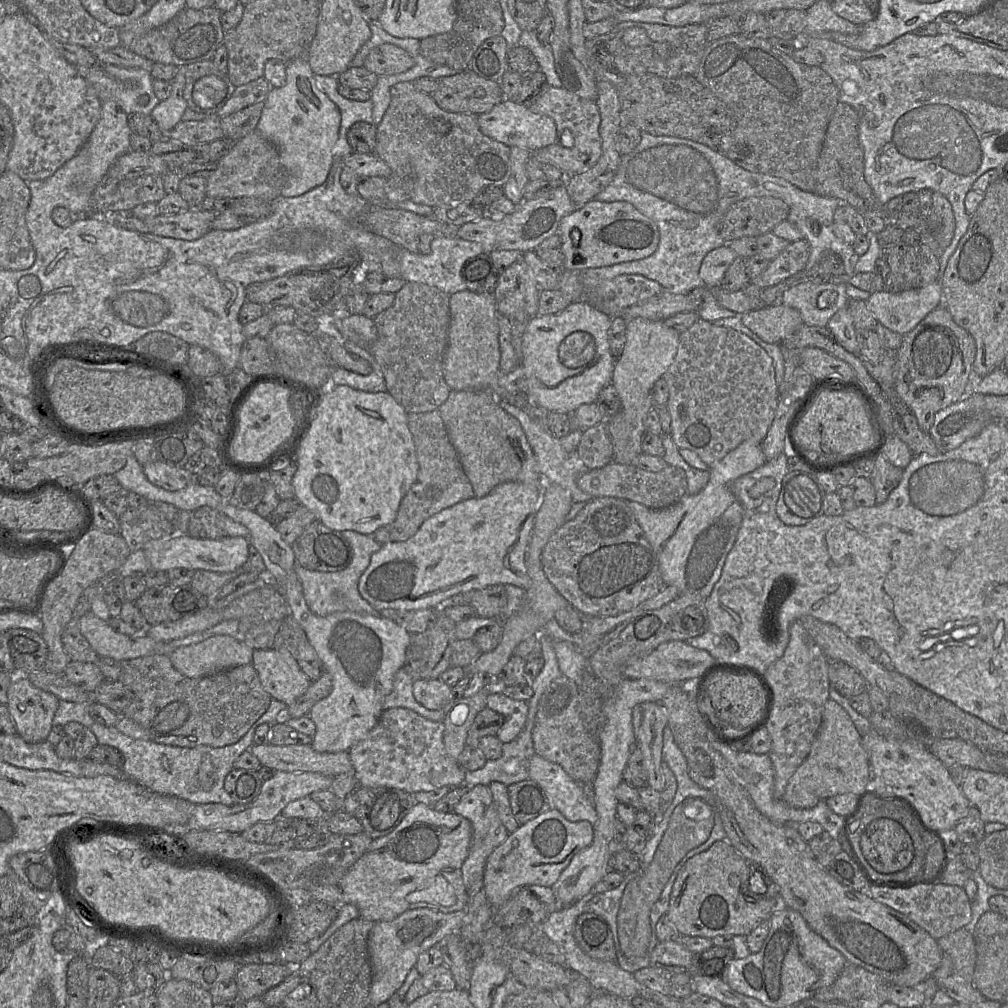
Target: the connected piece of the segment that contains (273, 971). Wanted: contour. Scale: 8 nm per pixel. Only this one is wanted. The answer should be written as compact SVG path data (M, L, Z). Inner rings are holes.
M245 963L235 976L239 998L249 1000L283 982L294 971L288 964Z

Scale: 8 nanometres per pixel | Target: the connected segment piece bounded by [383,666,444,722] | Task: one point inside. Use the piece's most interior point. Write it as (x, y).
(401, 696)

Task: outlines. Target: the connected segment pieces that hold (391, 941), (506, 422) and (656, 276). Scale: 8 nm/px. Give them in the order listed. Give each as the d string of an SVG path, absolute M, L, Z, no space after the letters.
M428 908L407 910L392 921L376 922L368 936L368 952L372 969L369 1004L378 1007L397 992L418 956L436 946L444 937L458 933L466 916L466 909L442 913Z
M452 390L438 410L476 497L486 496L506 481L519 481L538 490L545 489L546 482L520 422L500 406L490 391Z
M642 132L638 146L632 152L621 155L613 180L594 199L632 204L658 227L658 247L647 258L589 268L580 271L579 275L608 280L624 274L637 274L657 282L672 294L688 294L703 286L699 269L706 254L726 244L719 234L719 223L729 207L739 200L754 196L777 197L788 205L786 219L800 231L810 246L804 270L810 270L825 250L840 256L850 278L855 273L874 270L881 250L876 233L868 231L869 247L863 255L858 256L853 244L839 239L833 232L834 212L838 206L846 204L841 199L803 191L780 177L750 172L704 144Z

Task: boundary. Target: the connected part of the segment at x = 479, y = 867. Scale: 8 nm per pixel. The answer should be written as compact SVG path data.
M476 785L472 787L461 798L453 812L468 819L472 826L469 853L461 868L463 882L468 890L476 881L483 880L483 873L487 859L494 849L506 840L509 833L498 816L492 794L489 787L486 785Z

